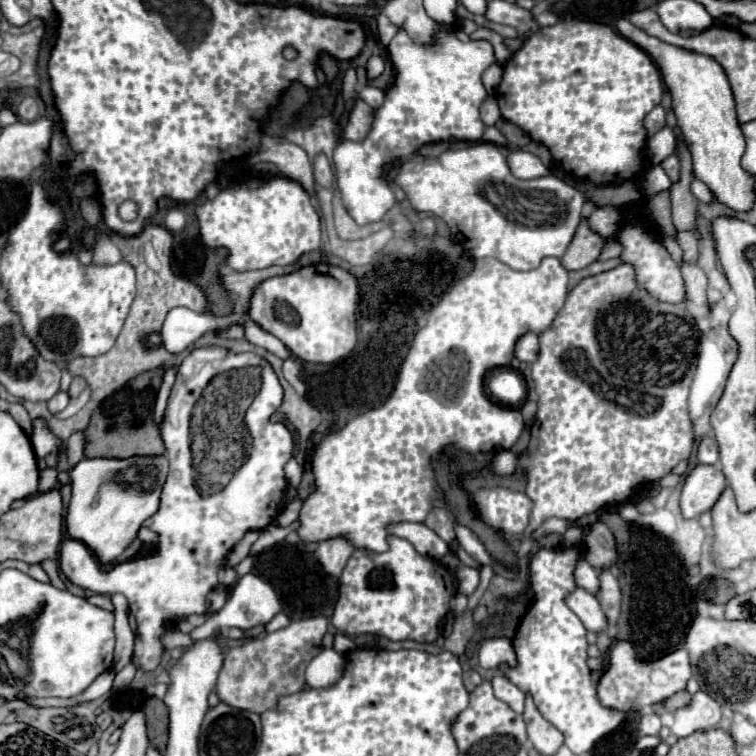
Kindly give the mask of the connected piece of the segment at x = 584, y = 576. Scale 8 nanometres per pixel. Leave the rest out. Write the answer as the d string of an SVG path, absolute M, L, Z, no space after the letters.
M579 560L575 576L577 576L577 586L579 588L585 588L591 594L599 592L599 572L593 566L589 566L585 560Z

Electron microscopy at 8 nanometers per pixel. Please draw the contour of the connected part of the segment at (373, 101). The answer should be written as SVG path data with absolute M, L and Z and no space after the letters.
M365 86L365 88L359 92L359 98L361 98L363 102L367 102L373 110L377 110L377 108L383 104L385 94L383 94L383 90L381 90L381 88L375 88L375 86Z

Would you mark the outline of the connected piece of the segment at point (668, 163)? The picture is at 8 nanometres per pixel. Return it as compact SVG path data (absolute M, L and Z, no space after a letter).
M669 156L667 160L661 162L661 166L663 166L663 170L667 172L667 176L669 176L673 182L679 182L679 158Z

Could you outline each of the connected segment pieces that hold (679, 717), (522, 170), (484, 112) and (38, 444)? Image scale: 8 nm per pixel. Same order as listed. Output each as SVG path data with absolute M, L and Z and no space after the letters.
M697 692L685 708L675 712L675 724L671 734L675 738L687 738L697 730L707 730L719 724L721 720L721 706L709 694Z
M509 150L507 152L507 164L513 176L521 180L531 180L531 178L541 178L547 176L549 170L543 166L543 162L525 150Z
M489 96L489 98L481 104L481 120L483 120L485 126L493 126L499 118L501 118L501 114L499 114L497 100L495 100L493 96Z
M37 420L37 422L35 422L33 434L31 434L31 442L33 442L33 450L35 450L37 458L45 458L49 452L59 454L61 440L59 440L55 434L49 432L49 428L45 426L43 420Z

